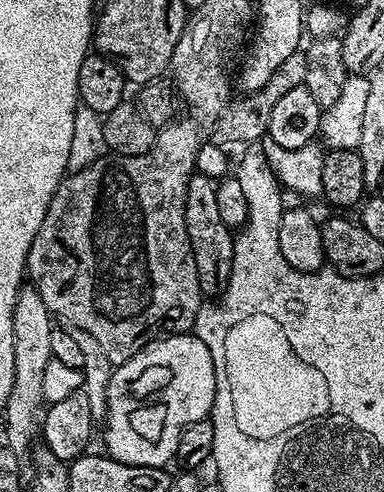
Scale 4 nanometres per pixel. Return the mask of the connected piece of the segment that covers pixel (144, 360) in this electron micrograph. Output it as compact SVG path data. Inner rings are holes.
M166 334L159 340L152 340L143 350L139 350L127 362L116 365L113 369L111 386L107 390L107 410L103 427L105 427L105 448L104 451L121 464L130 464L140 468L165 468L166 465L176 457L179 446L179 434L191 426L191 422L199 422L206 419L212 413L215 402L215 362L211 358L211 350L195 334Z

